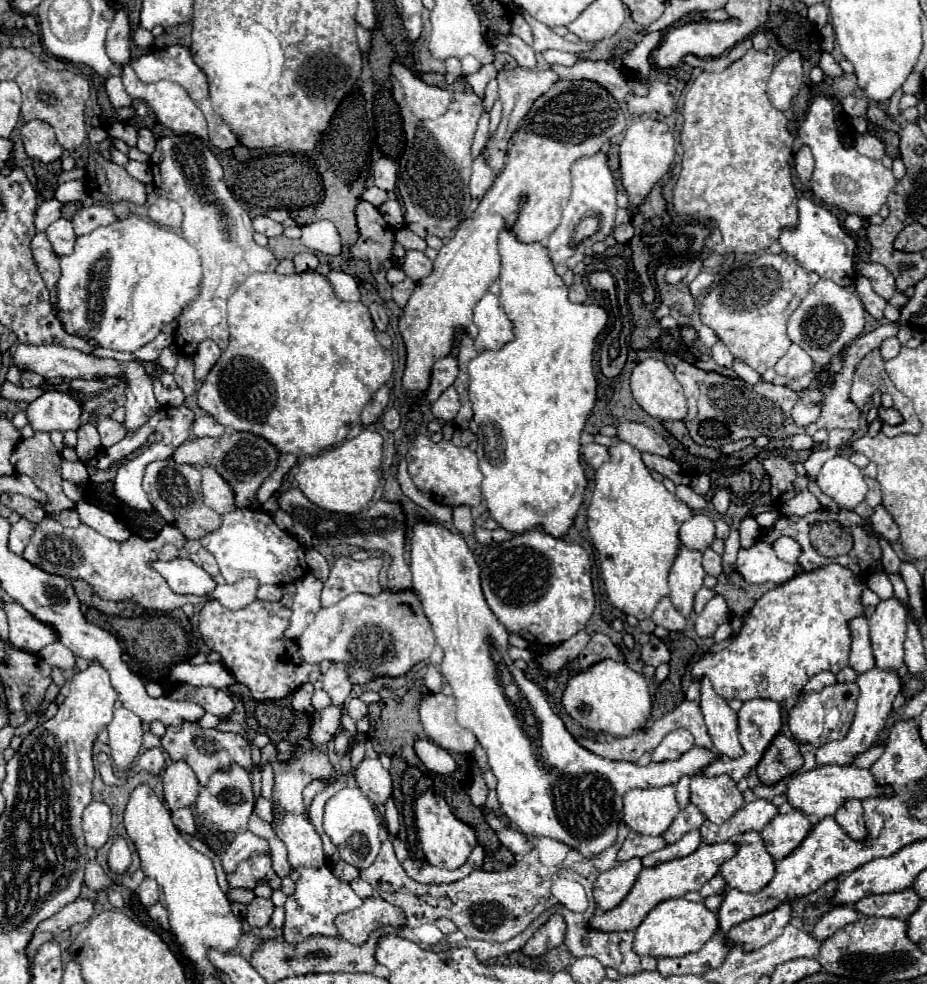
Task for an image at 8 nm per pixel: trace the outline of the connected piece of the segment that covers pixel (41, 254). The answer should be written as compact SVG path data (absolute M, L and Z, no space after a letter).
M38 232L34 236L32 254L34 254L38 270L42 274L42 280L46 282L46 288L52 294L52 302L56 302L56 284L60 280L60 264L58 264L58 256L54 254L54 250L52 250L44 232Z

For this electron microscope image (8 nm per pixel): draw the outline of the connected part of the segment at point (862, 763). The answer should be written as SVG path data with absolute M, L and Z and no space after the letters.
M876 744L876 746L872 746L870 750L866 750L864 754L858 756L854 760L854 766L858 766L858 768L870 768L880 758L882 752L884 752L884 744Z

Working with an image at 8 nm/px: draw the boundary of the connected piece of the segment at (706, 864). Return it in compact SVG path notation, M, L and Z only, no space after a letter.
M720 842L720 844L702 844L696 852L692 852L690 856L678 858L678 860L670 860L652 868L644 868L634 884L634 888L628 892L628 896L612 910L604 912L604 914L596 914L590 922L592 928L602 930L602 932L616 932L616 930L636 930L640 926L640 922L646 918L646 914L658 906L662 900L670 900L670 898L680 898L690 890L700 890L708 880L712 880L712 876L718 874L720 864L724 864L724 860L732 858L736 854L736 844L734 842Z

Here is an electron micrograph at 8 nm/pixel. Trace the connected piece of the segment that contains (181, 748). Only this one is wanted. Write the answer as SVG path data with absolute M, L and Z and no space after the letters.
M184 722L180 726L168 726L166 728L166 734L162 738L162 746L170 754L172 760L184 760L196 772L202 786L208 784L208 778L210 778L212 772L216 772L216 770L226 772L232 764L242 766L248 774L252 774L254 770L262 770L262 766L252 762L248 740L240 734L234 734L234 732L218 732L214 728L204 730L198 724Z

